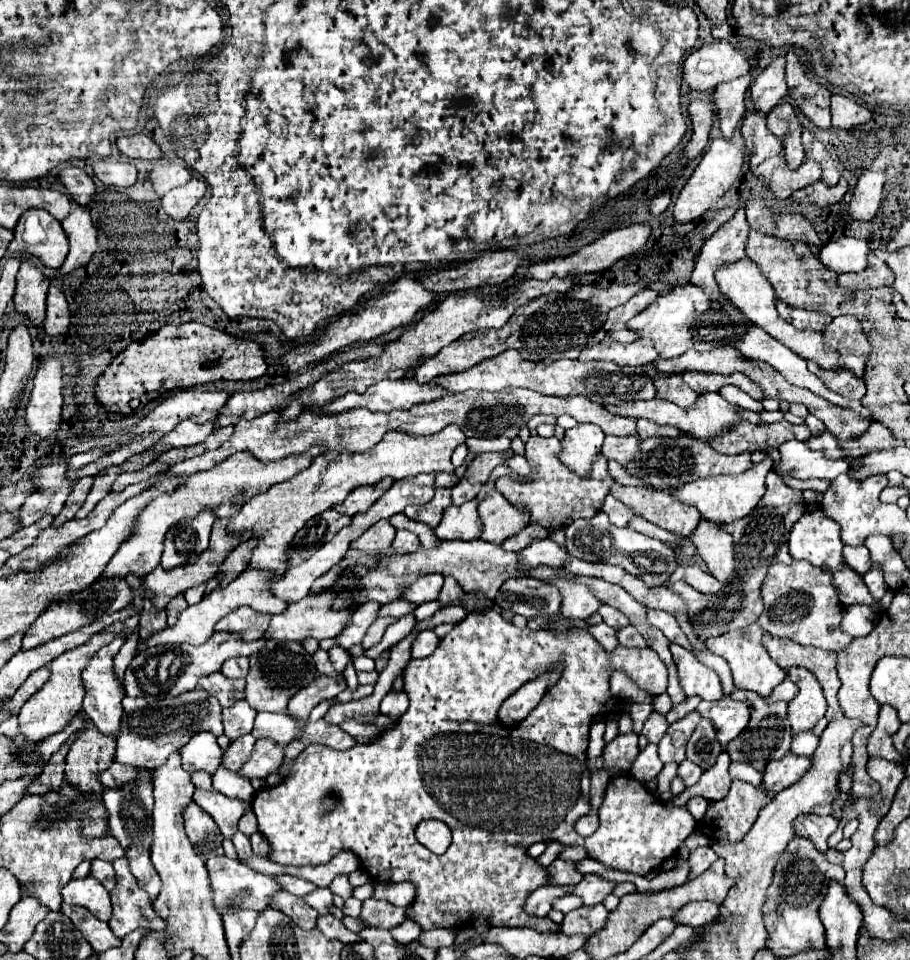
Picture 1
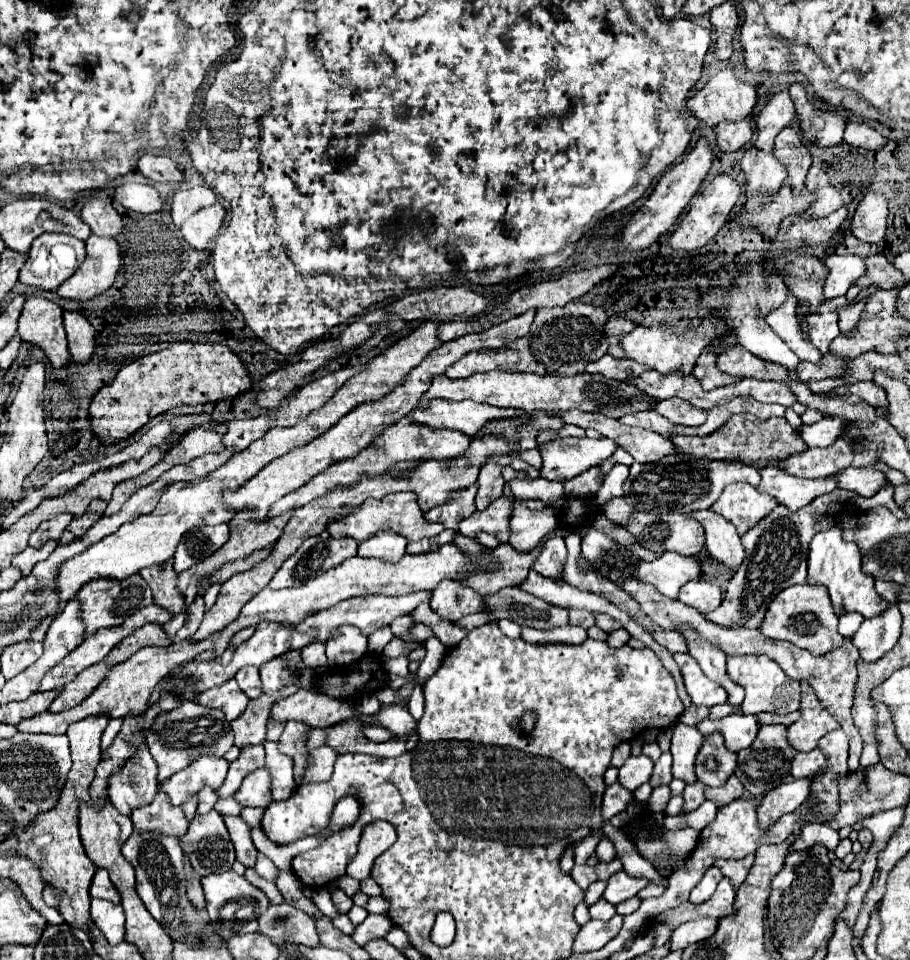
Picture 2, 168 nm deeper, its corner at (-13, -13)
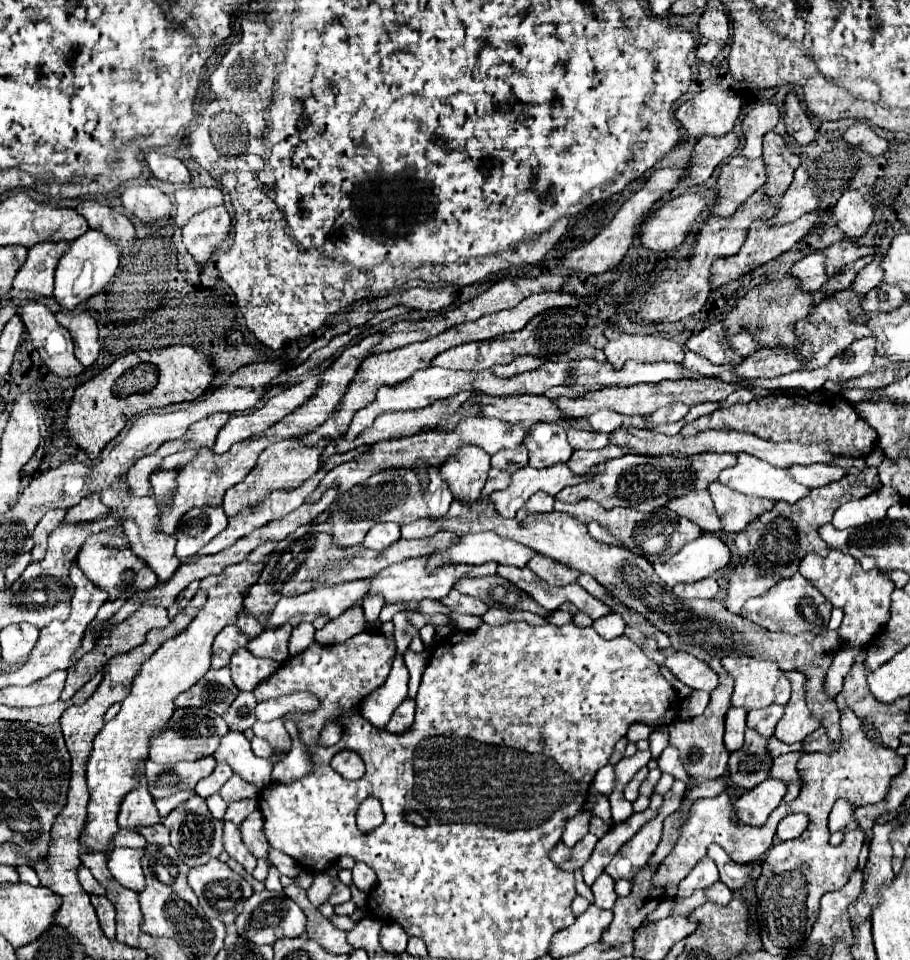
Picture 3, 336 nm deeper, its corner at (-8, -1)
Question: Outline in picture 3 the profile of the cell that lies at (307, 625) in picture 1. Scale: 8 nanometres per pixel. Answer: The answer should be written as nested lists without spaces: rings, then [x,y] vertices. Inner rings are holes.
[[[410,558],[400,564],[392,564],[390,568],[384,568],[370,580],[370,590],[366,596],[376,596],[380,594],[386,604],[396,604],[396,602],[412,602],[412,600],[422,600],[422,598],[432,598],[440,600],[444,598],[458,580],[462,578],[478,578],[478,576],[490,576],[496,574],[496,564],[484,564],[484,566],[468,566],[460,564],[456,568],[442,568],[440,572],[426,572],[424,568],[424,558]]]

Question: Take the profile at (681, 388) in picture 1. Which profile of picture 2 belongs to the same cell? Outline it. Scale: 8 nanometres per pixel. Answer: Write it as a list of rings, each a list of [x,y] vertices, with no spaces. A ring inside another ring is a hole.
[[[661,400],[655,408],[661,416],[665,416],[669,422],[677,424],[677,426],[699,426],[707,420],[707,412],[693,408],[689,402],[685,400]]]

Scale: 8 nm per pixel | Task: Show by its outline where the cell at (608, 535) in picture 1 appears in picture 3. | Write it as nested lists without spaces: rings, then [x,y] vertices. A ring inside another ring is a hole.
[[[702,534],[700,538],[686,542],[680,552],[666,558],[664,562],[652,562],[658,578],[674,586],[678,582],[696,582],[708,578],[718,568],[730,562],[730,548],[712,534]]]

